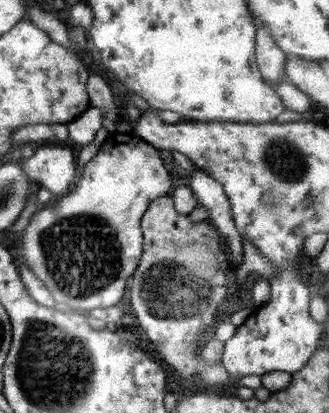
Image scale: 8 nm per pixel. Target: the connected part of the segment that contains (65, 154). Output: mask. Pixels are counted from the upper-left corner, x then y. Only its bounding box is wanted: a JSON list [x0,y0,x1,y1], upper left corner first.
[21,146,79,194]

